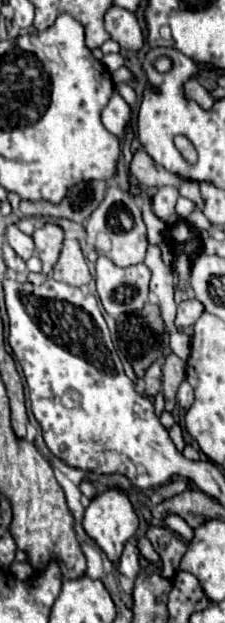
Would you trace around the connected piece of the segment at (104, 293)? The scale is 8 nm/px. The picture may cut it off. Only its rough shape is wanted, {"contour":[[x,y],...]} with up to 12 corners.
{"contour":[[107,256],[95,268],[97,294],[109,316],[145,306],[145,264],[119,268]]}

